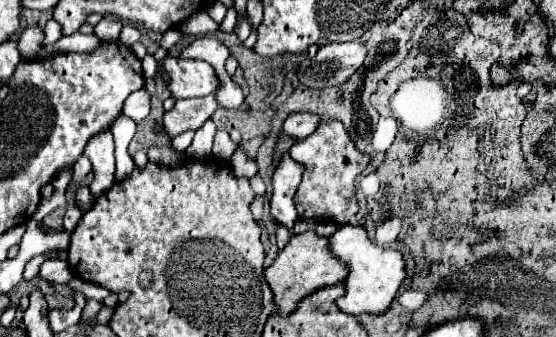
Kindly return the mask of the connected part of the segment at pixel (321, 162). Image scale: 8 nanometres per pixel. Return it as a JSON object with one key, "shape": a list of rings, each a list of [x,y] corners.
{"shape":[[[320,123],[312,135],[302,141],[296,141],[290,149],[290,157],[294,161],[304,163],[306,167],[302,183],[294,195],[294,205],[300,219],[318,219],[334,223],[354,221],[354,215],[358,211],[354,197],[354,179],[370,163],[370,155],[358,151],[350,135],[342,129],[342,123]]]}

